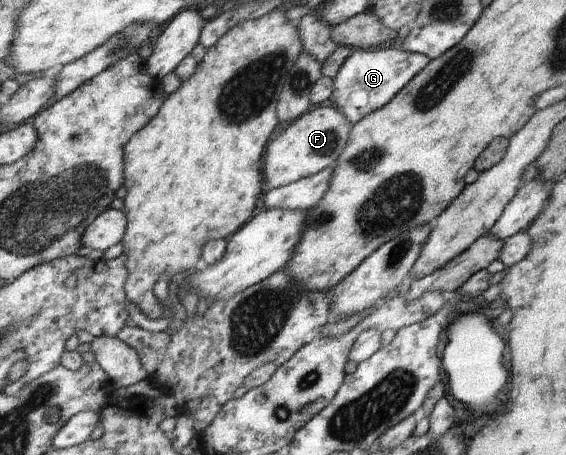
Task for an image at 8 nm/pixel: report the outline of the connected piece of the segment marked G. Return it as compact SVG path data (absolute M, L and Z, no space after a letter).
M398 43L372 50L355 49L334 80L331 101L353 123L388 105L431 62L430 56L409 52Z

